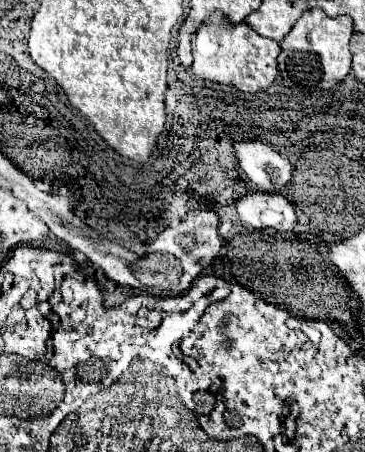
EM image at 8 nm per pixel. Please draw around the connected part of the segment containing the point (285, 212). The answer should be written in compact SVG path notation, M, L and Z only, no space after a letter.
M247 194L237 200L237 212L241 222L253 228L273 228L287 232L297 224L291 202L281 194Z

